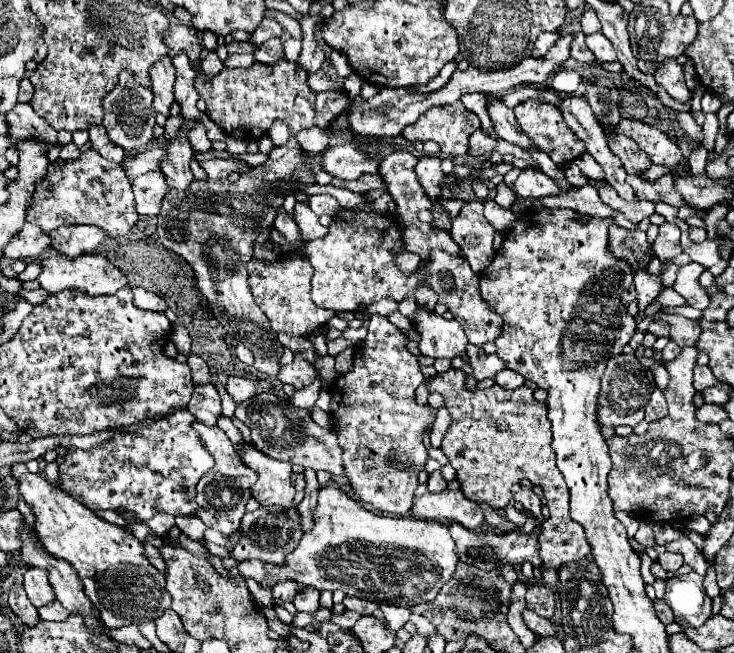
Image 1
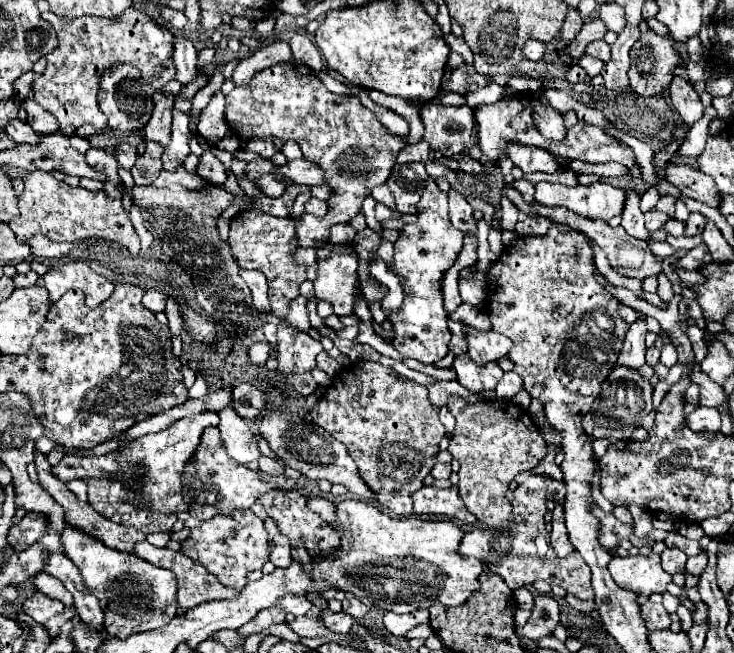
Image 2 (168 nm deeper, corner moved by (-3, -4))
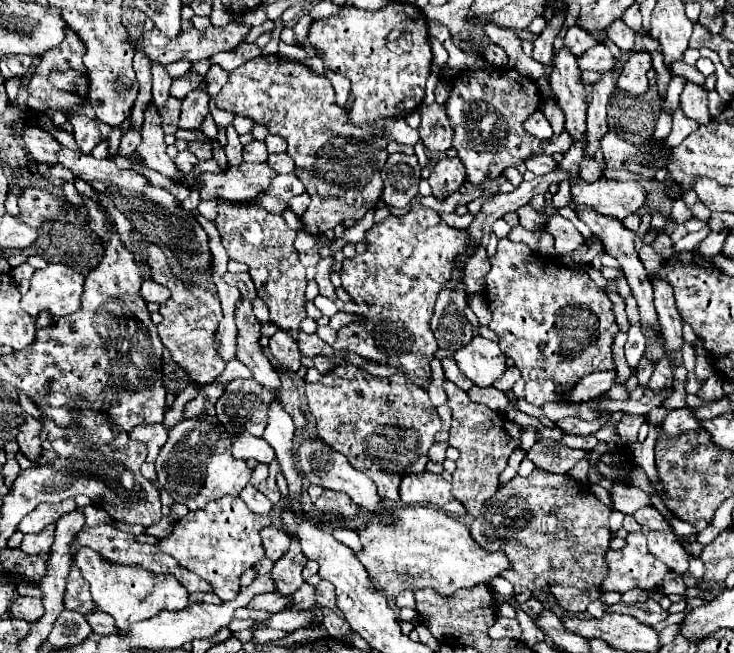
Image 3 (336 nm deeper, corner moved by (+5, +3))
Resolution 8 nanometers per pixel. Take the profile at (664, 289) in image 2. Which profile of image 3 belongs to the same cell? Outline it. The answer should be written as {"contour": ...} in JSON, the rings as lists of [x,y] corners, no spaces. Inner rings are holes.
{"contour":[[[683,341],[682,358],[683,364],[688,372],[693,373],[695,369],[695,351],[694,348],[686,341]]]}

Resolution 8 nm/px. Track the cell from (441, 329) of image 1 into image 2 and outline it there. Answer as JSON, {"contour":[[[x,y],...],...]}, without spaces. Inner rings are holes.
{"contour":[[[429,177],[425,183],[417,211],[419,219],[411,225],[405,225],[399,239],[395,241],[393,271],[405,279],[405,299],[399,313],[389,317],[389,321],[395,325],[393,345],[403,357],[419,359],[421,363],[437,363],[449,353],[451,341],[439,281],[441,273],[445,273],[457,259],[463,247],[463,233],[451,225],[451,219],[447,215],[447,193],[437,187],[437,181],[433,177]]]}

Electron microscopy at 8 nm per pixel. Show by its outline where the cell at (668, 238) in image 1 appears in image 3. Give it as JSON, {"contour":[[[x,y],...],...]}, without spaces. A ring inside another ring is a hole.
{"contour":[[[675,200],[671,218],[673,218],[675,222],[687,222],[687,220],[691,220],[691,210],[687,208],[687,204],[685,204],[683,200]]]}

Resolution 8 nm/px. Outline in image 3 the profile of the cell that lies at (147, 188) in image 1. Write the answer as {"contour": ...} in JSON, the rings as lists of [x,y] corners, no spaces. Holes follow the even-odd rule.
{"contour":[[[241,162],[239,166],[229,166],[225,172],[219,174],[201,174],[199,184],[203,184],[203,188],[200,189],[200,197],[201,200],[225,198],[231,202],[249,200],[265,192],[273,176],[275,172],[267,162]]]}

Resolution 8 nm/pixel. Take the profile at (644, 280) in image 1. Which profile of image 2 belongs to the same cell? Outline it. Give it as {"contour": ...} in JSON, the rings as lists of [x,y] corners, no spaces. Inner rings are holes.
{"contour":[[[643,315],[635,323],[631,323],[627,337],[625,337],[625,345],[617,359],[617,365],[627,365],[627,367],[639,369],[645,363],[645,349],[647,349],[645,335],[647,335],[647,321]]]}

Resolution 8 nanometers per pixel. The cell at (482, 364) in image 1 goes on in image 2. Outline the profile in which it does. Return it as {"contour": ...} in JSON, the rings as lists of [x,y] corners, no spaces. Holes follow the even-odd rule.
{"contour":[[[469,355],[455,357],[453,369],[457,373],[457,381],[473,393],[495,389],[495,385],[503,377],[503,369],[499,367],[497,361],[489,361],[487,365],[477,365]]]}

